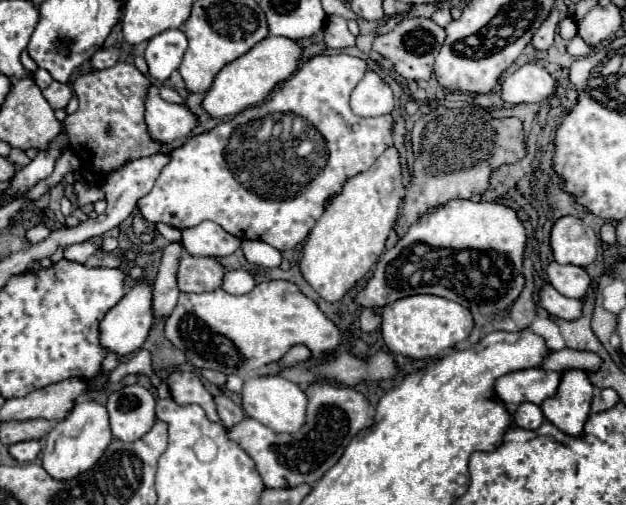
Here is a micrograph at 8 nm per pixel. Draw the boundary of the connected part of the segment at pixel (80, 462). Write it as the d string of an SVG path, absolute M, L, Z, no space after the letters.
M79 400L71 408L69 416L53 426L45 438L43 450L43 468L57 480L69 480L89 470L111 444L113 434L109 428L109 416L103 404L93 400Z

